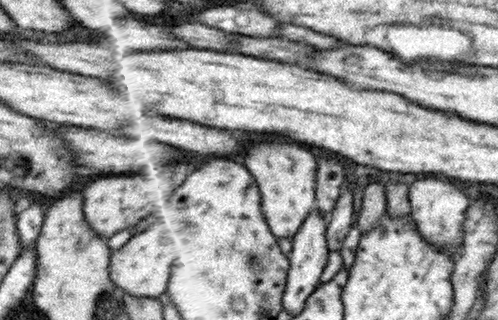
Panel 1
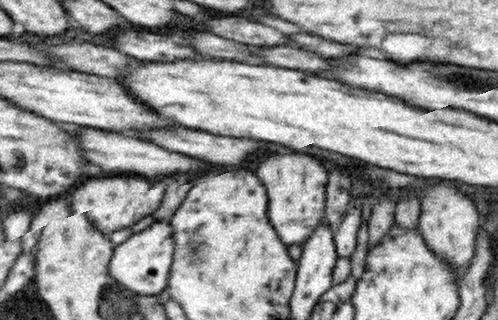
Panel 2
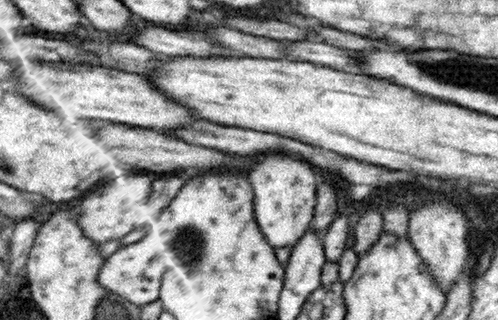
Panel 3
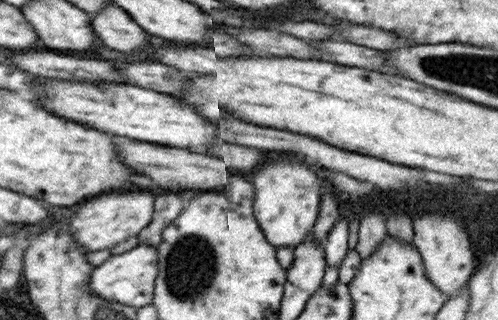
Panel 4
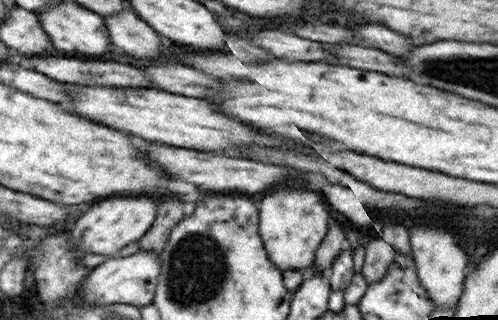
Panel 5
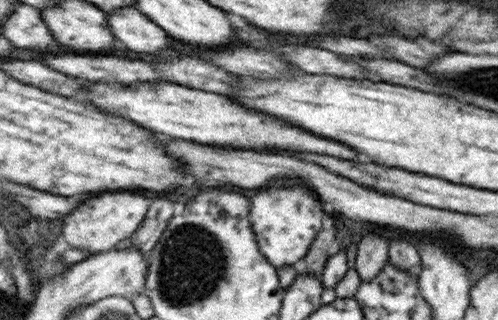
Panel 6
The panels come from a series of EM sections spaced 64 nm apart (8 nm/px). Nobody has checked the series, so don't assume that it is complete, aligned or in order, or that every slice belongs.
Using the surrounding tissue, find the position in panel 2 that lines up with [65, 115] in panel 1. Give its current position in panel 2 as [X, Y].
[56, 113]

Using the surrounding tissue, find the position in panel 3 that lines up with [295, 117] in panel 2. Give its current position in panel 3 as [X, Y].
[299, 109]

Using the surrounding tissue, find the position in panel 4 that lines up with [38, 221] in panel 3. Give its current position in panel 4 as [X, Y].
[35, 225]

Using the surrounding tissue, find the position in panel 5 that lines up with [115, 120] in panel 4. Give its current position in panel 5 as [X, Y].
[120, 120]

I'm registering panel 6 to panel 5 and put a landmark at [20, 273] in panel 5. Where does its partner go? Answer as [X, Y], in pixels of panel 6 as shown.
[14, 264]

